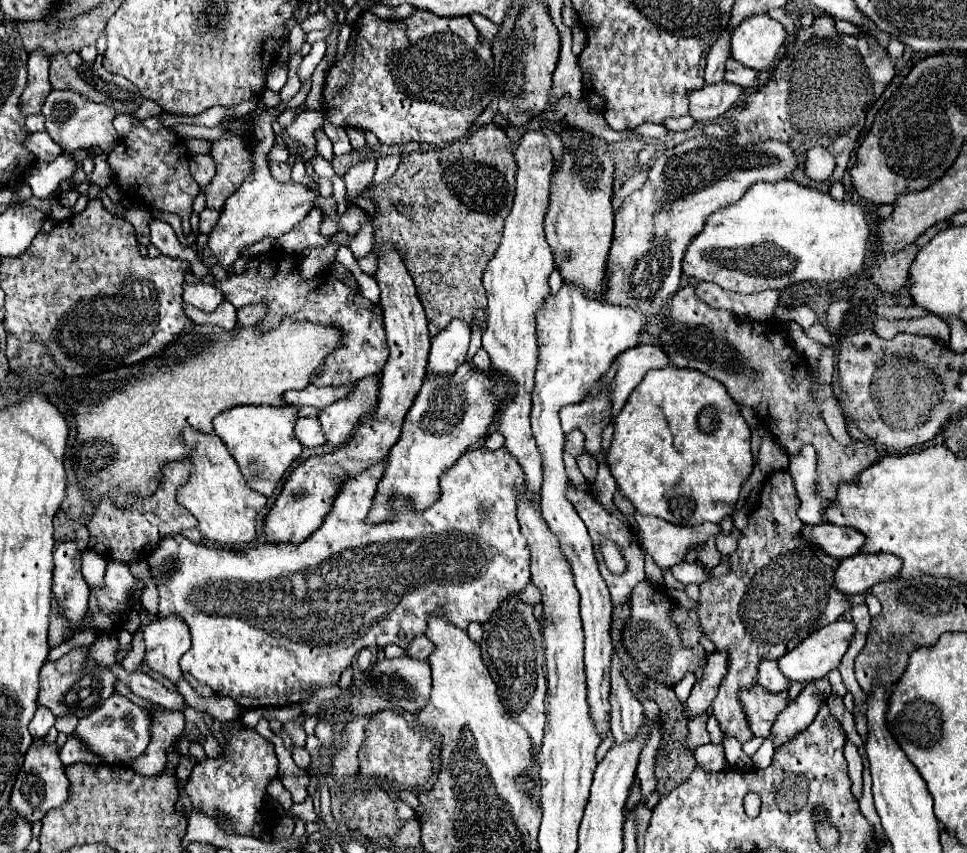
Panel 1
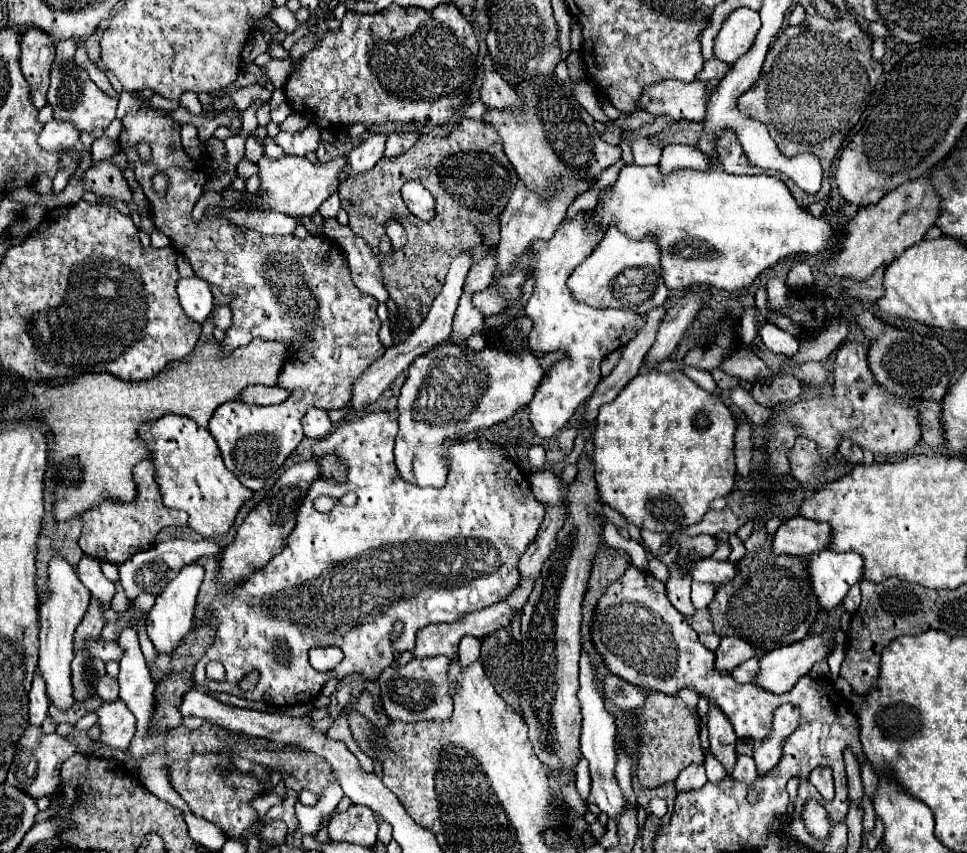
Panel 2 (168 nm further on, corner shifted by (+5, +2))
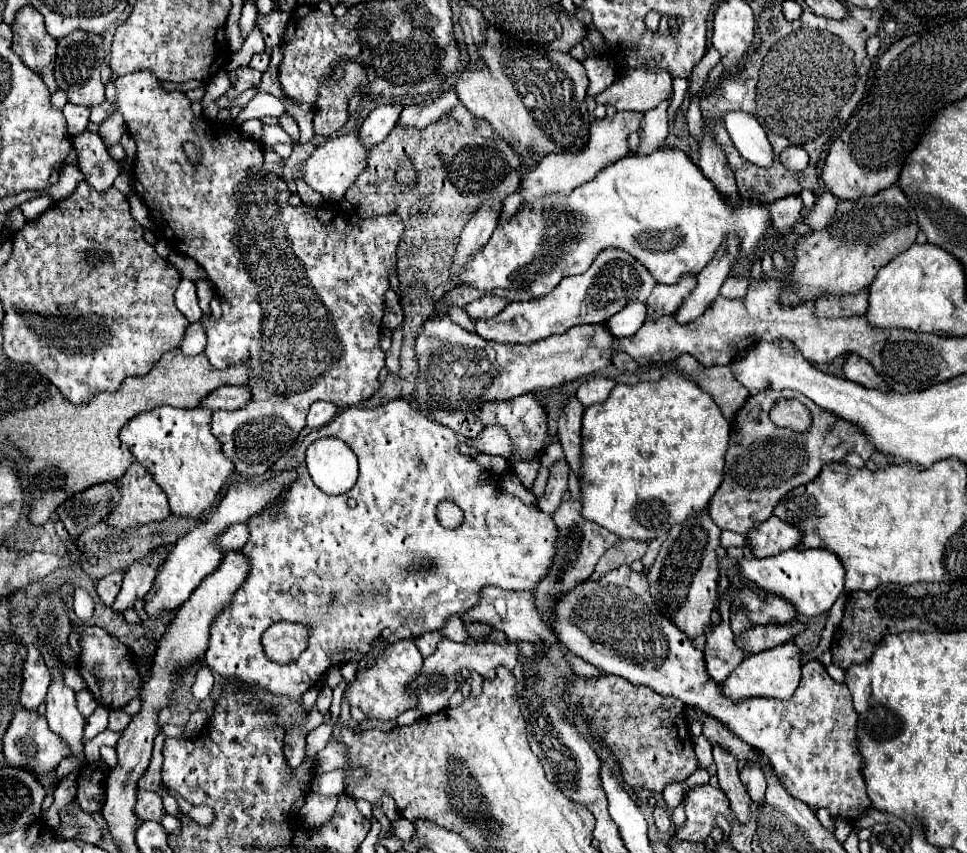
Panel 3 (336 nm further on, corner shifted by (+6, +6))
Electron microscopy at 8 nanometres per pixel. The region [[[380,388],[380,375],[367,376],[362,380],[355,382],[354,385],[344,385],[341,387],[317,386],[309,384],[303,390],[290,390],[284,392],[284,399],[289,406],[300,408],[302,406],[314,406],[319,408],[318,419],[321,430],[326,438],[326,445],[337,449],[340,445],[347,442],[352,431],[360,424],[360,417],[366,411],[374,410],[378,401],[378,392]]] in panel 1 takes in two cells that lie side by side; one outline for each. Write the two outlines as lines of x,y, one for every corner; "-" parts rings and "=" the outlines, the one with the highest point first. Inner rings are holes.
380,375
367,376
355,382
347,397
321,409
318,419
327,446
337,449
347,442
360,417
376,408
379,388
=
309,384
303,390
290,390
284,392
284,399
289,406
300,408
302,406
314,406
315,408
326,408
337,400
342,400
353,390
354,385
341,387
317,386

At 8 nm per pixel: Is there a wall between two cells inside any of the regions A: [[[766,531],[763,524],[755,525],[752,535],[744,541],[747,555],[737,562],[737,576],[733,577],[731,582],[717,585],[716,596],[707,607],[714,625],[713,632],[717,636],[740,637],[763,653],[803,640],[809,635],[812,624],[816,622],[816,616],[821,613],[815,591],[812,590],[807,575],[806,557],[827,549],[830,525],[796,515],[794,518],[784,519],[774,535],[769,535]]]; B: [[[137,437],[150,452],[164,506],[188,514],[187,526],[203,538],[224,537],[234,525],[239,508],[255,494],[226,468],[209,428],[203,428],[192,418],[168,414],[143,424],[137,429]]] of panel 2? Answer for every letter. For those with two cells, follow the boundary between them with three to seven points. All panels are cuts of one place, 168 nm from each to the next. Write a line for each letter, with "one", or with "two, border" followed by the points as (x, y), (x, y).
A: two, border (773, 535), (770, 545), (771, 550), (775, 554), (798, 555), (805, 558)
B: one

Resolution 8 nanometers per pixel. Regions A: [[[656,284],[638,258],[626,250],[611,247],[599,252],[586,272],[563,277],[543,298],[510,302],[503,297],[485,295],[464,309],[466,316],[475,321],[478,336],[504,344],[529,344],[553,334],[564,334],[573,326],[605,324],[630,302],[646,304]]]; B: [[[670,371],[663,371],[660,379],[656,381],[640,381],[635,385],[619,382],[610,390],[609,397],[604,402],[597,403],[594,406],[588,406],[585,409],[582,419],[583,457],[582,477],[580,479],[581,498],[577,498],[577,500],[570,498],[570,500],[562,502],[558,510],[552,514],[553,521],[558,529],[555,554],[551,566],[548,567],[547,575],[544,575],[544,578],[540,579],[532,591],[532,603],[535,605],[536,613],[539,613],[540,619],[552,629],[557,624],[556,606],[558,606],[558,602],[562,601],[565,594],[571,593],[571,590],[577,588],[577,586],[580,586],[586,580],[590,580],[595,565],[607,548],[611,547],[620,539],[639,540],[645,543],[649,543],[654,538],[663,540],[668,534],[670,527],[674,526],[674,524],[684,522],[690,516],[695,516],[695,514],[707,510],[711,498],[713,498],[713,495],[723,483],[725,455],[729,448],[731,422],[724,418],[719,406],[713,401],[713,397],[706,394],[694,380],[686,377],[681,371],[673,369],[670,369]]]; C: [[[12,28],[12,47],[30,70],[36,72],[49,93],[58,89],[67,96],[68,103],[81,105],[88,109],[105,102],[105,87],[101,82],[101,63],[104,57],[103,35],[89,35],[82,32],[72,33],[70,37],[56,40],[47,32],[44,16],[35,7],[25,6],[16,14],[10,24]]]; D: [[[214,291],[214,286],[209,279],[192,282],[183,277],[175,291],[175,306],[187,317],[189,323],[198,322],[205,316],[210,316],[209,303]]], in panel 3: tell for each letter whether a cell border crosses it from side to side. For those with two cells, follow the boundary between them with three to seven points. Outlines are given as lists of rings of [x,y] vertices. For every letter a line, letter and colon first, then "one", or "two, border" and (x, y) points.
A: two, border (510, 303), (492, 317), (475, 321)
B: two, border (581, 496), (581, 513), (612, 531), (619, 539)
C: two, border (58, 41), (55, 48), (52, 70), (53, 79), (58, 88)
D: two, border (195, 282), (198, 305), (205, 315)

